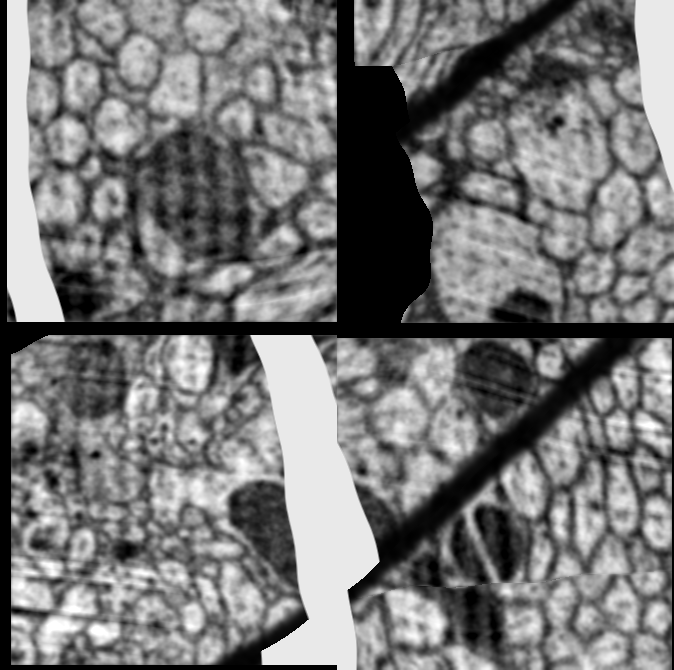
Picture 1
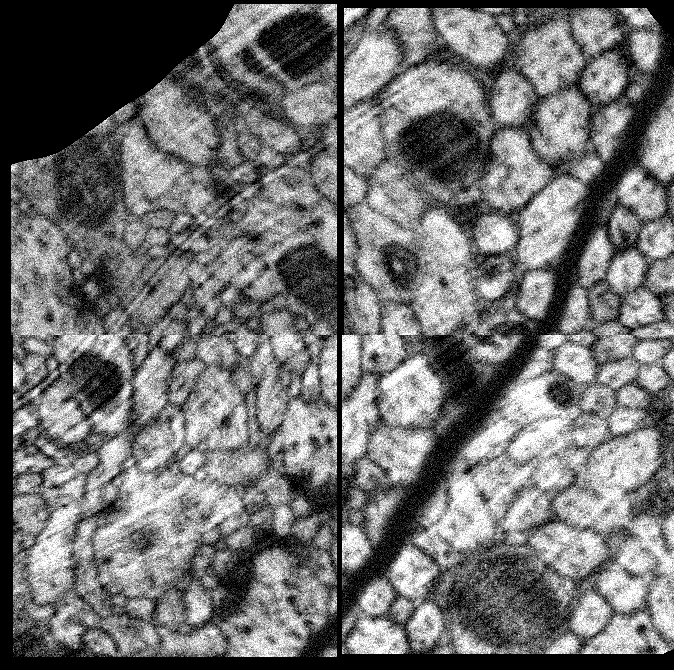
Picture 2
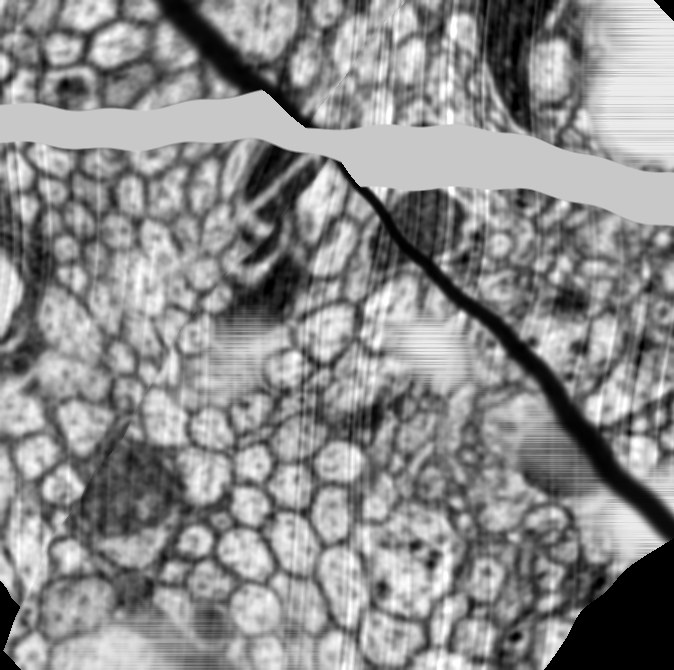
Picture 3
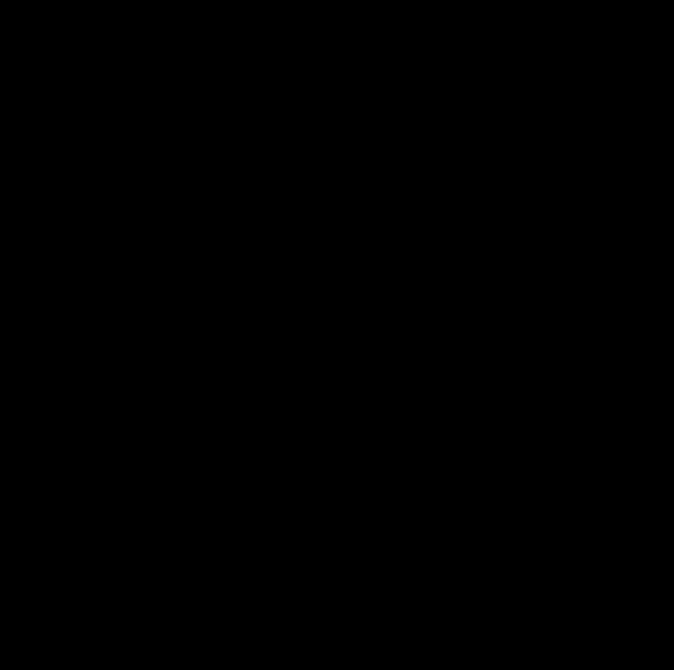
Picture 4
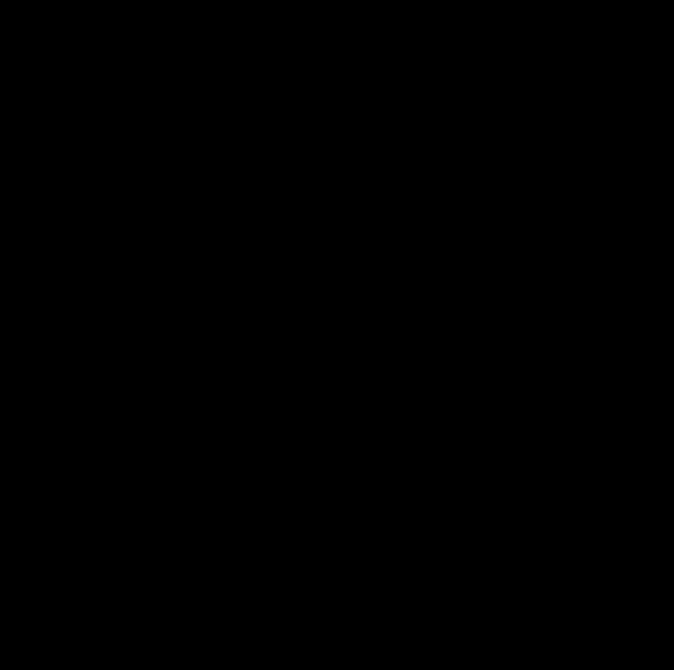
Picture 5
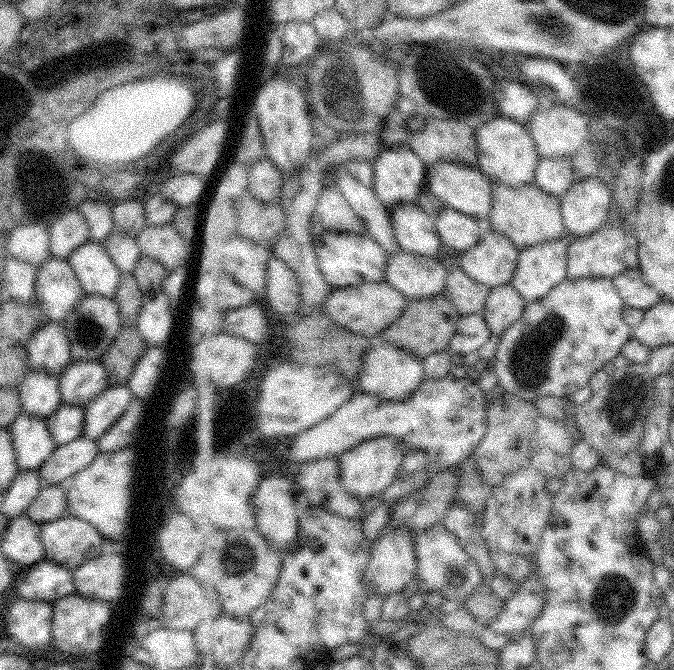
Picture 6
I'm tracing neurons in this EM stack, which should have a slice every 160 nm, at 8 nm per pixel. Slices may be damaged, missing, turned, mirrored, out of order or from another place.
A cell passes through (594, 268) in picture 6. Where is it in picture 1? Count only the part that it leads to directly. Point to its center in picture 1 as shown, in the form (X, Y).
(560, 235)

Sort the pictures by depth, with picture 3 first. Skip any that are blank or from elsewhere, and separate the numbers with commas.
3, 1, 2, 6

